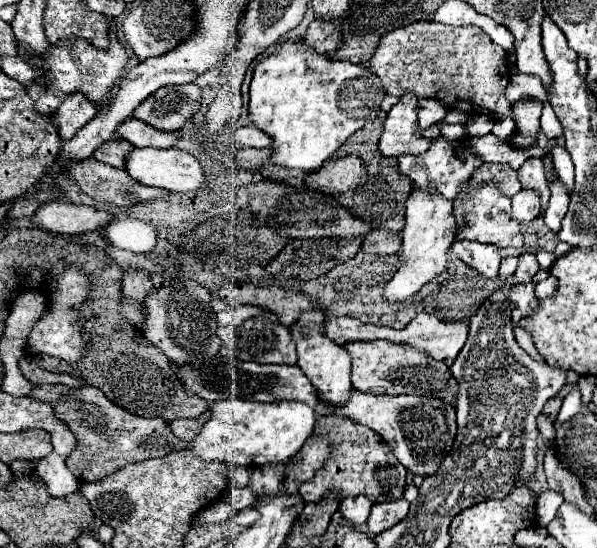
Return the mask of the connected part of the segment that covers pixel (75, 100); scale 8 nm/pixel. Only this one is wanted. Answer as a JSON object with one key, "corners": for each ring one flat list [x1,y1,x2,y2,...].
{"corners":[[73,94,71,98,65,98,63,106,59,106,57,112,59,114,55,114,53,118,57,134,61,140,69,140,79,128,83,128,89,120,95,118,97,108,91,106,91,102,83,98,83,94]]}

